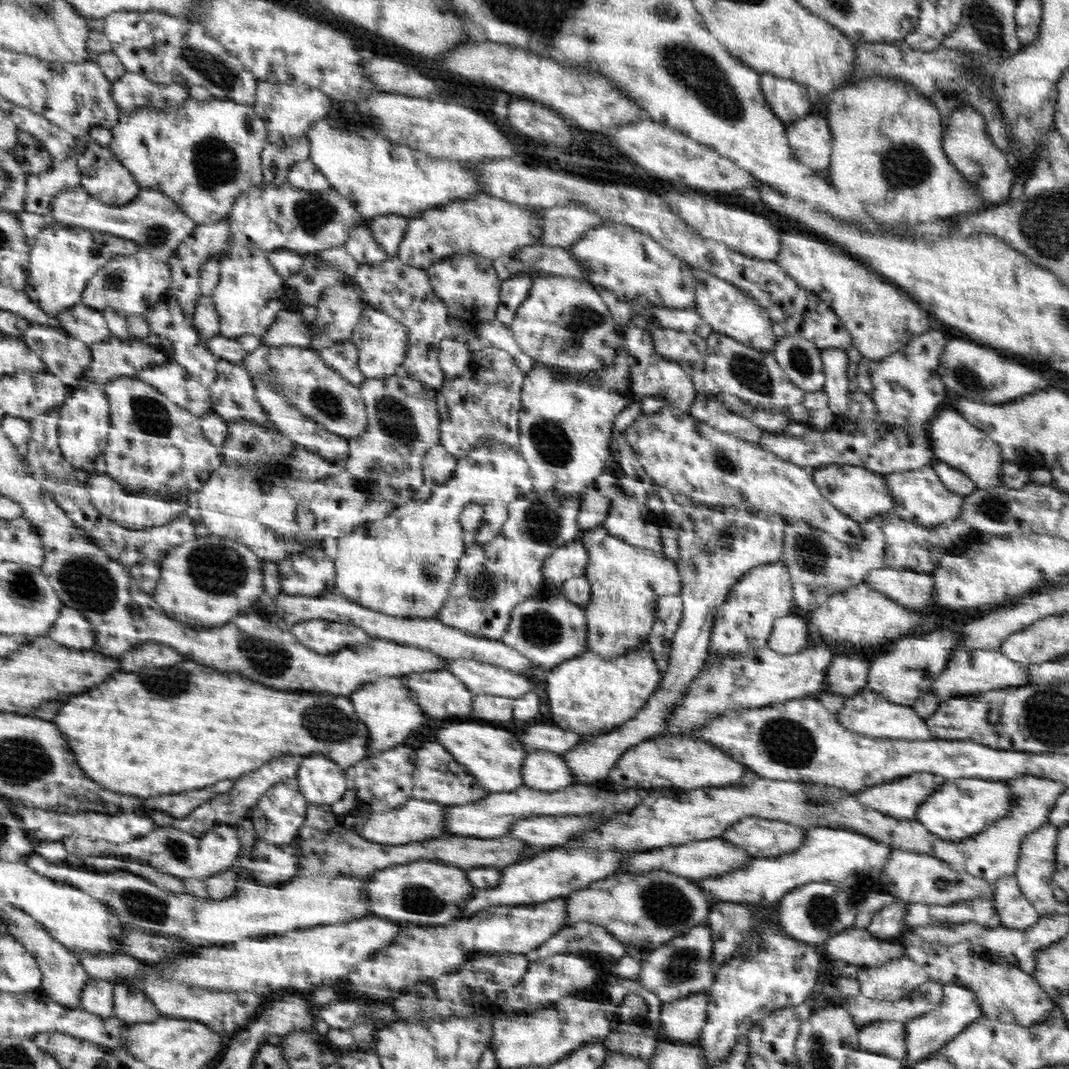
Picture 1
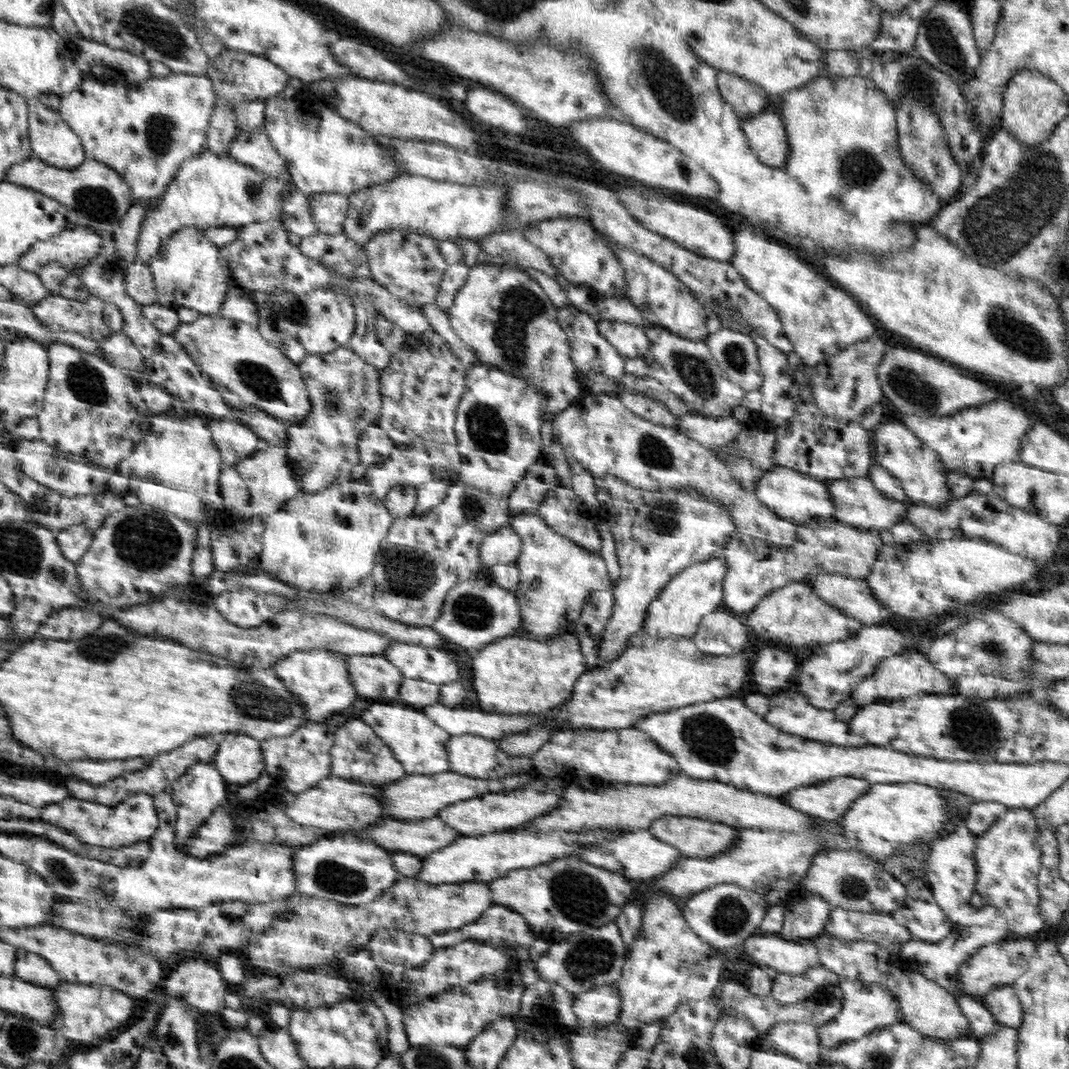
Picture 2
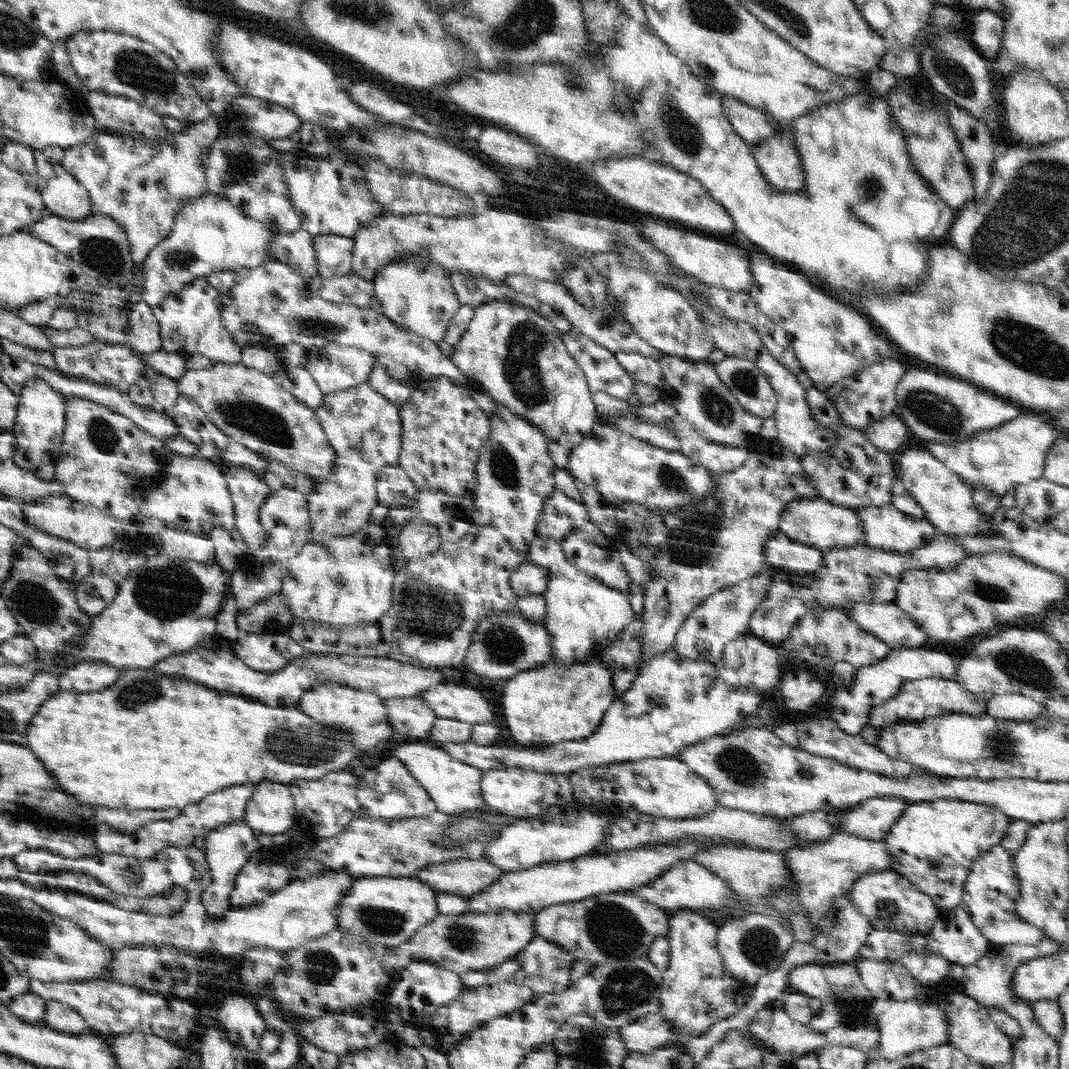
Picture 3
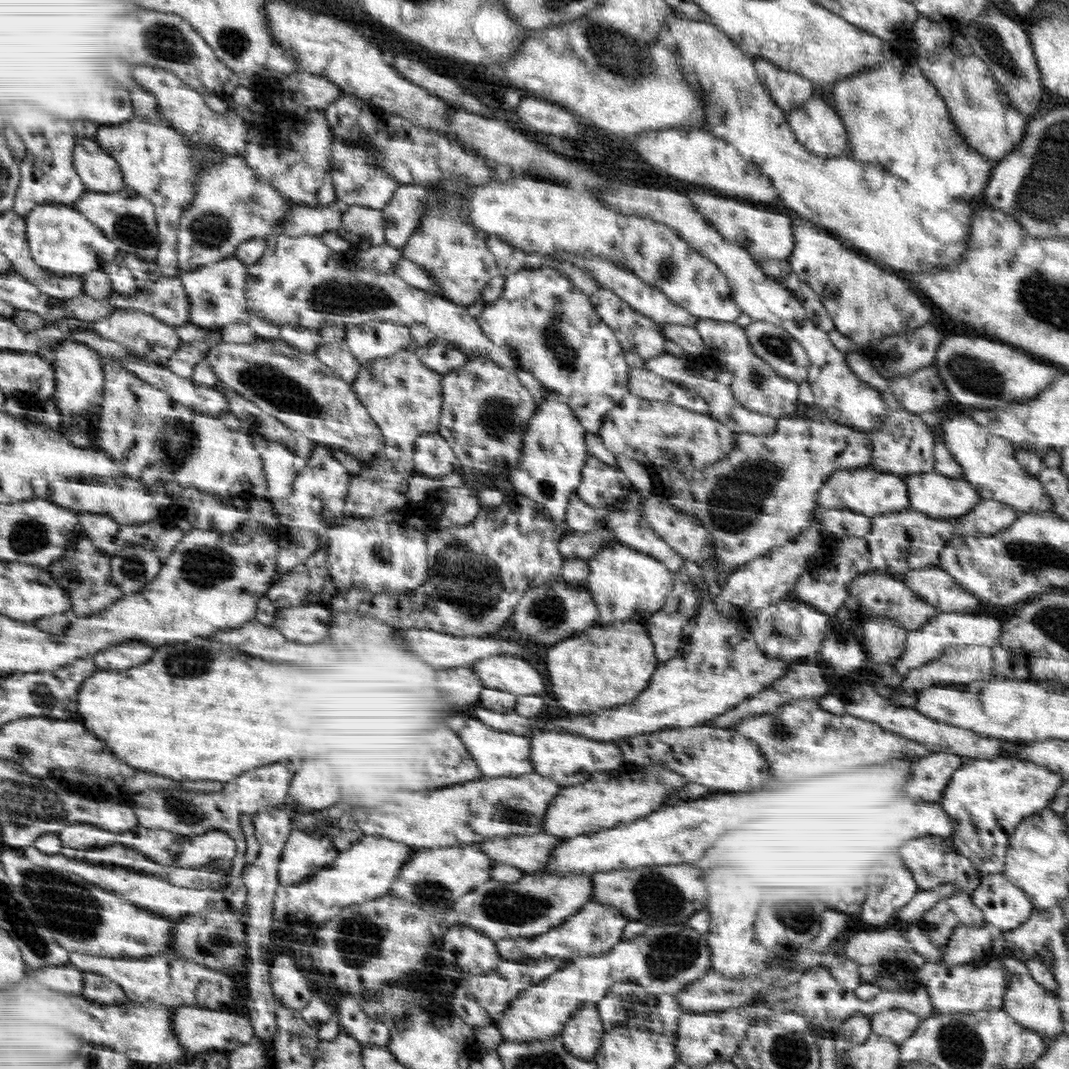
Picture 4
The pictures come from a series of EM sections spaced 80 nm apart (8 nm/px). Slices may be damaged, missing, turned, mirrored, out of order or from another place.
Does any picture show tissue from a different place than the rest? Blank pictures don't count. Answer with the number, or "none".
none

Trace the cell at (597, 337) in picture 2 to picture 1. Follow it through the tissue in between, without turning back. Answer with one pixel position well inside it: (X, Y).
(651, 374)

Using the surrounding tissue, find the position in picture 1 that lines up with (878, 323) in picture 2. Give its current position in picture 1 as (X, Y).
(939, 318)

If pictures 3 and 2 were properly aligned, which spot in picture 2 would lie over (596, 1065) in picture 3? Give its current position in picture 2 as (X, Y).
(558, 1032)

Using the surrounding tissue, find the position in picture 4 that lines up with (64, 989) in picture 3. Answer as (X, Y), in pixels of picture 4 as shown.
(107, 964)

